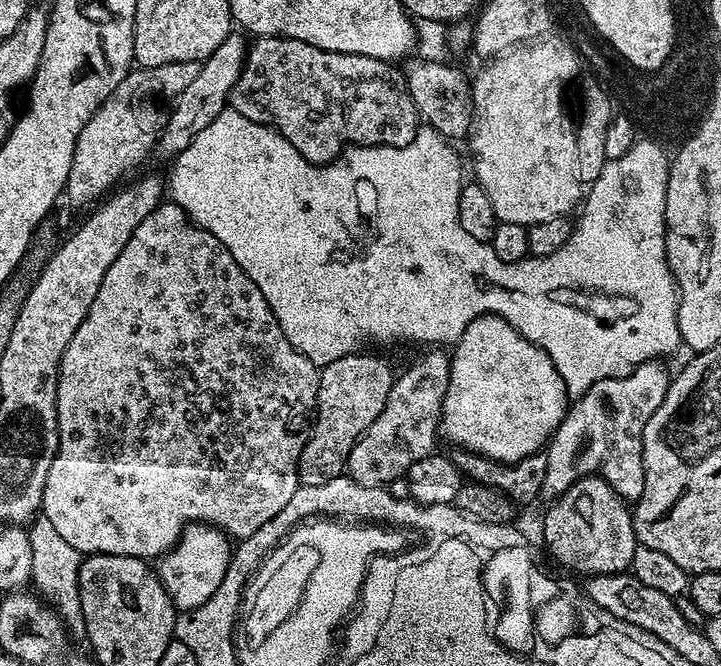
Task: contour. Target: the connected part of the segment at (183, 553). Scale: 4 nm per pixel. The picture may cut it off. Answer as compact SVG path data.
M189 524L180 540L158 560L158 575L164 589L172 596L177 609L187 610L202 606L226 578L226 570L232 561L233 541L211 524Z

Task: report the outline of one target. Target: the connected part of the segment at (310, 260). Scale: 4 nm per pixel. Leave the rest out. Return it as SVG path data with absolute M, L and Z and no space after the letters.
M230 106L225 107L223 112L218 114L218 118L214 118L214 122L210 122L210 126L206 126L206 130L202 130L202 134L198 134L198 138L194 138L194 142L190 142L190 146L186 146L186 150L182 150L182 154L175 157L174 163L171 165L172 177L169 175L166 180L166 188L170 193L171 203L177 204L184 208L184 212L191 218L195 224L205 228L210 234L214 234L214 238L218 238L218 242L222 242L222 246L226 246L226 250L230 250L230 254L234 258L234 262L238 262L238 266L242 266L242 270L250 278L250 282L254 282L254 286L258 286L258 290L262 290L262 298L266 298L266 302L270 306L270 310L274 314L274 318L278 318L278 326L282 326L282 334L286 334L286 342L290 342L290 346L294 346L304 356L310 358L310 362L314 362L318 366L323 366L334 362L343 356L351 356L357 351L359 344L364 344L367 340L409 340L412 344L428 344L424 346L452 346L457 340L462 338L462 334L466 330L466 326L470 326L470 322L474 322L480 316L500 316L506 322L510 322L510 326L514 326L514 330L518 330L521 336L524 336L530 342L534 342L534 346L538 346L542 350L546 350L546 354L554 362L554 366L564 379L564 385L568 390L569 397L575 398L586 394L586 390L590 390L590 386L594 386L594 382L605 380L606 378L618 378L619 376L629 376L632 371L638 366L642 366L651 360L660 360L668 356L671 352L681 351L682 341L680 338L680 331L678 330L678 306L680 305L680 294L676 290L676 279L672 277L672 271L668 265L666 258L666 186L668 185L668 169L670 167L669 153L664 153L664 148L660 144L655 144L652 140L644 140L644 138L637 139L636 144L626 154L622 154L622 158L614 158L613 160L605 160L602 174L598 174L598 178L587 189L586 195L582 200L582 209L584 213L580 216L580 221L577 219L572 226L572 233L566 243L558 250L554 250L554 254L549 256L529 256L527 260L519 260L518 262L502 262L502 258L498 258L498 254L494 254L491 243L478 242L472 235L466 234L466 230L462 230L462 226L458 222L458 194L462 187L462 179L460 180L460 156L455 152L453 145L444 137L438 134L438 130L427 126L421 126L416 132L416 136L406 146L395 148L394 146L386 146L385 144L361 144L359 146L349 146L328 164L321 164L319 166L311 164L306 158L302 158L302 154L298 154L298 150L294 150L294 146L290 146L290 142L275 128L259 124L258 122L250 122L250 118L242 118L242 114L238 114Z

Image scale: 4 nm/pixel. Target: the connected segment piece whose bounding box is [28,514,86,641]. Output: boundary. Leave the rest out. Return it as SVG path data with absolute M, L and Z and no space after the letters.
M42 514L37 515L29 525L28 537L31 550L31 583L35 593L64 621L69 637L75 641L83 641L86 638L86 620L82 615L81 592L78 586L82 554L74 546L68 545L50 520Z

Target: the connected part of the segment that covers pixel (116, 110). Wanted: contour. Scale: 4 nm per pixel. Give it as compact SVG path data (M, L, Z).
M191 60L153 68L137 67L129 71L128 76L122 78L122 82L118 82L118 86L104 99L90 122L86 122L82 134L78 134L68 175L66 200L68 196L69 202L76 208L83 204L95 205L105 193L117 187L115 184L123 172L142 163L148 152L150 156L164 130L166 113L172 101L186 90L186 86L190 86L190 82L194 82L200 66L201 61Z

